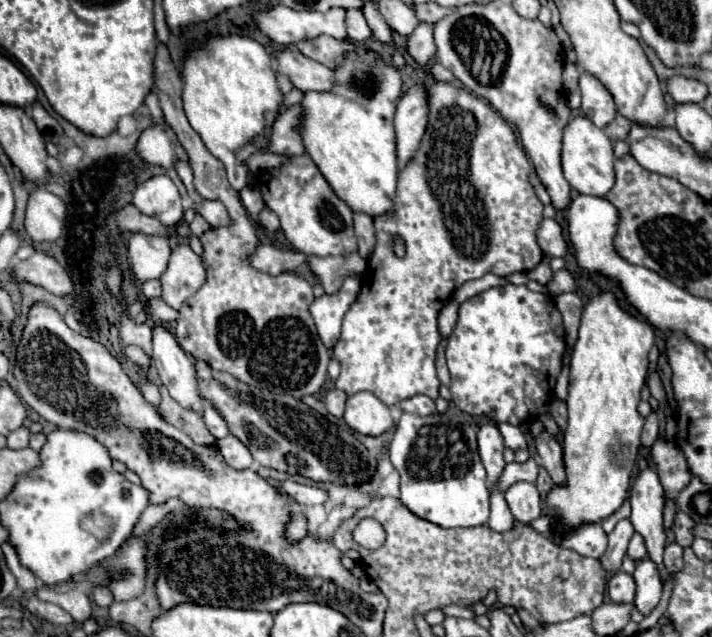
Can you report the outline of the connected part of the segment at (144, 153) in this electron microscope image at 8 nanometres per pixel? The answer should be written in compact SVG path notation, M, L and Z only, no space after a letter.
M154 124L152 128L148 128L140 136L136 150L146 162L158 164L164 168L172 168L174 158L186 160L186 152L182 152L182 146L178 144L168 124Z

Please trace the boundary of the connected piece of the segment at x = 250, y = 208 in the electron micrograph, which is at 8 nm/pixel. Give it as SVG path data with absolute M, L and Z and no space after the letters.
M246 186L239 194L247 213L251 215L250 217L255 224L260 227L258 215L265 207L265 203L260 192L250 186Z

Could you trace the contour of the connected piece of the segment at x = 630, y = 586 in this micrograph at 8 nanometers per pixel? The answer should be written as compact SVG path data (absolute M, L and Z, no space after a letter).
M616 572L610 582L608 582L608 596L612 598L612 602L634 602L636 596L636 582L630 574L626 572Z

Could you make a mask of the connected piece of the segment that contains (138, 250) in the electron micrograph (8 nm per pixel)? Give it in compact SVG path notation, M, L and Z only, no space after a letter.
M130 236L128 238L128 258L130 270L138 282L148 282L160 278L170 260L170 242L162 236Z

